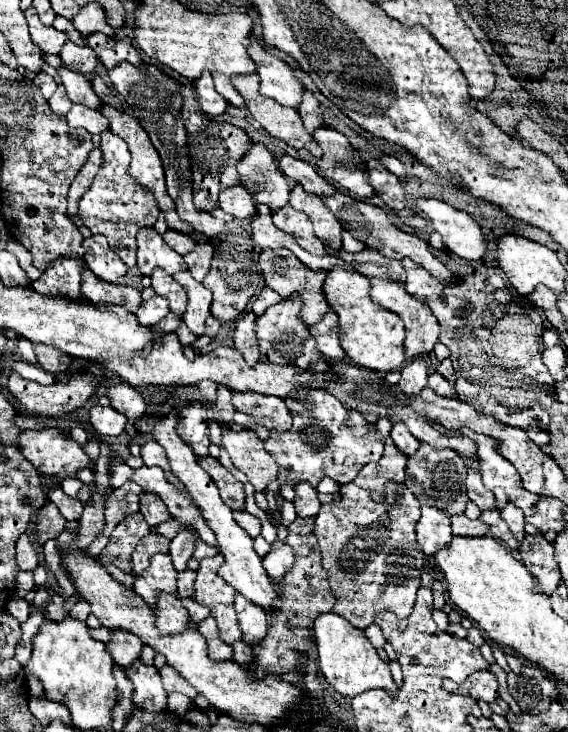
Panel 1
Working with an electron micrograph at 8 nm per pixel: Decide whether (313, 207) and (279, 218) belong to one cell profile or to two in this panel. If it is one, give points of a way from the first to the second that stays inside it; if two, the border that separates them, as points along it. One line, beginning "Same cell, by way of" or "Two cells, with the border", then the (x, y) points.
Two cells, with the border (288, 205), (296, 211), (304, 212), (304, 215), (311, 219), (315, 234), (326, 244), (327, 249)

